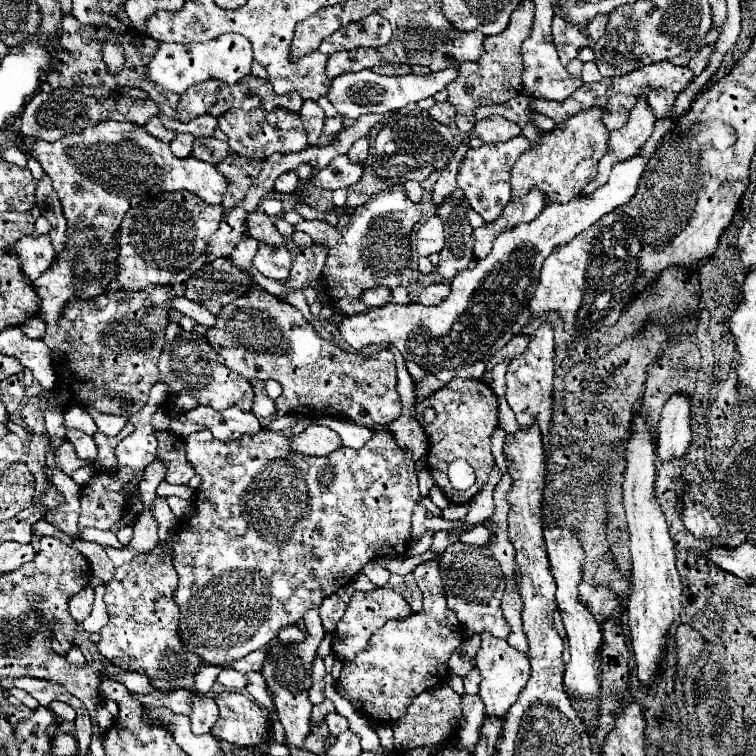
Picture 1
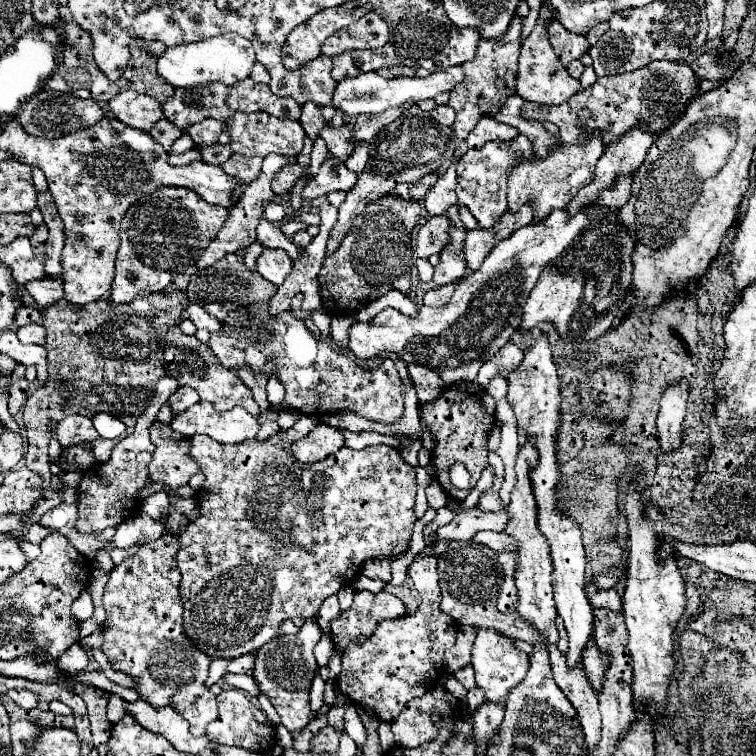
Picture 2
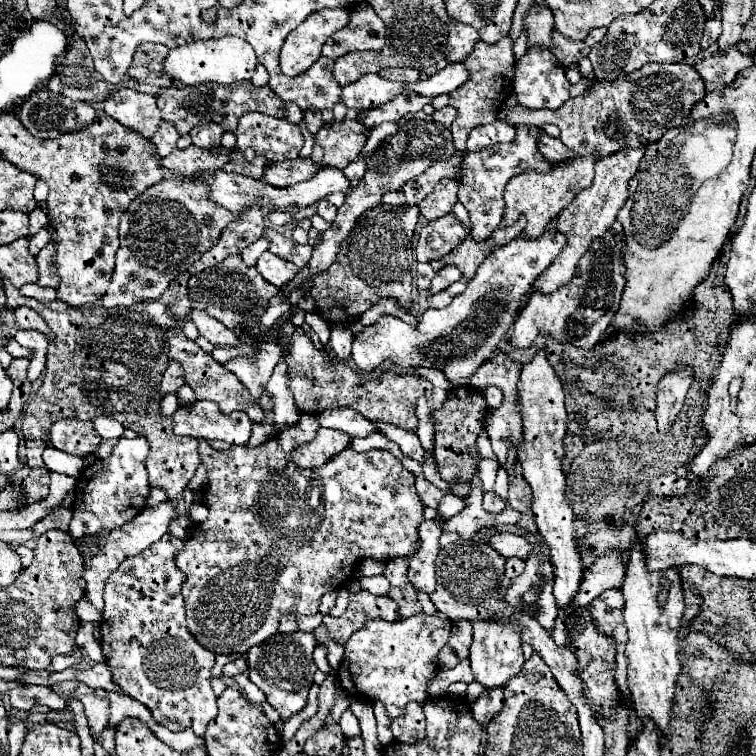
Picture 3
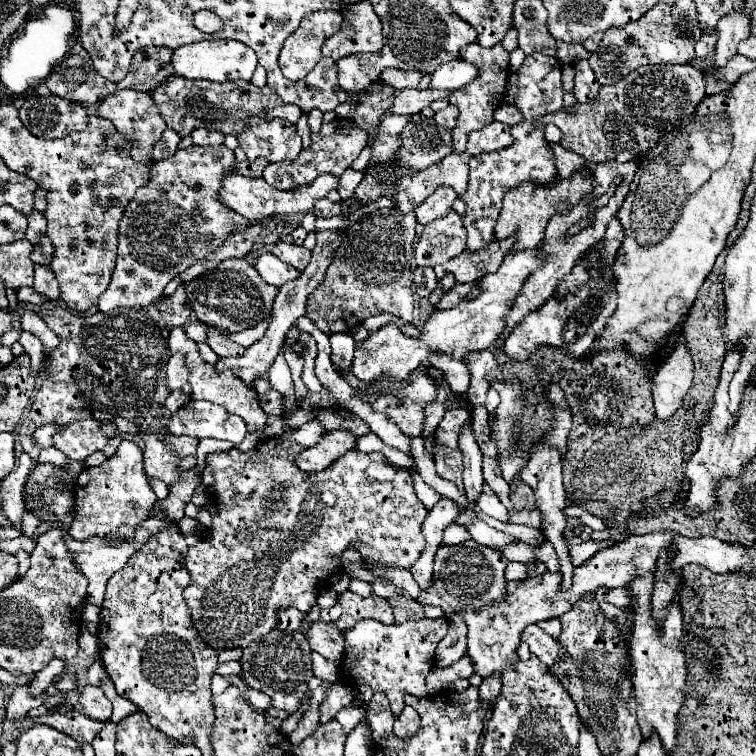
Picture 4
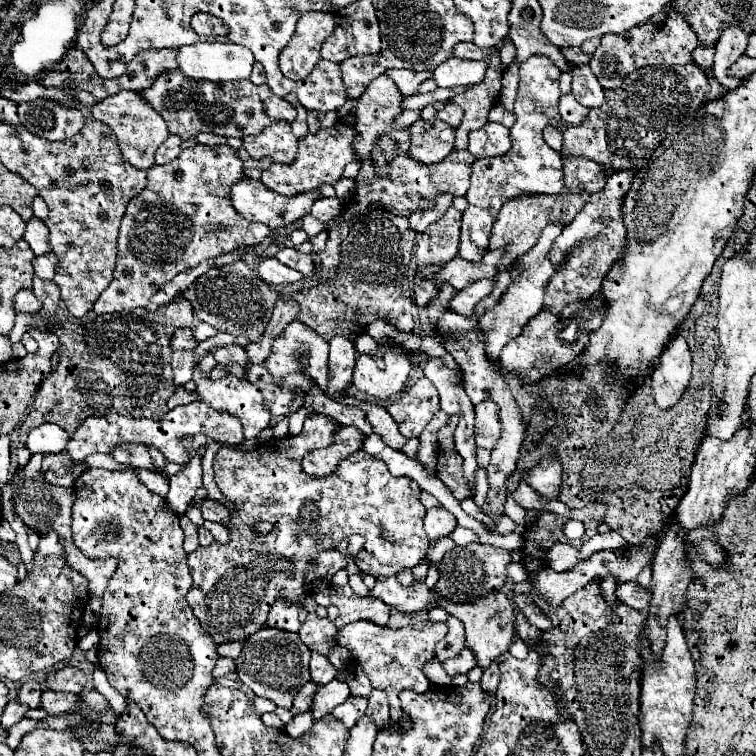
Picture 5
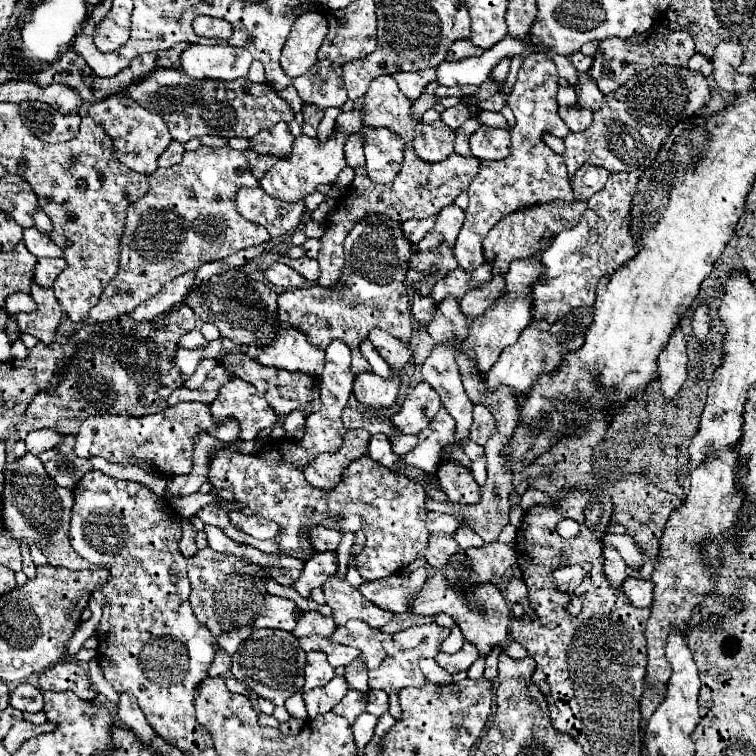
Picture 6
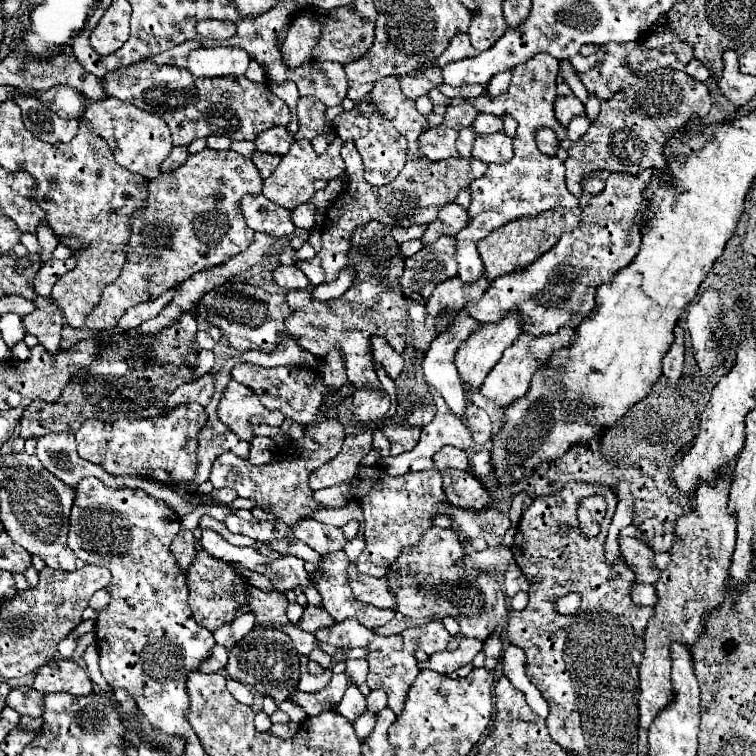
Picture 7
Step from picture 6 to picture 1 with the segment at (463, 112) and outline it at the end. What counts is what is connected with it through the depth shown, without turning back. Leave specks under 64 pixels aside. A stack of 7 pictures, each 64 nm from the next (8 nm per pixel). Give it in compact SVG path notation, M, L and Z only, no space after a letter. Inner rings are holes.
M436 102L428 112L440 124L450 124L454 120L454 116L456 116L456 108L450 102Z

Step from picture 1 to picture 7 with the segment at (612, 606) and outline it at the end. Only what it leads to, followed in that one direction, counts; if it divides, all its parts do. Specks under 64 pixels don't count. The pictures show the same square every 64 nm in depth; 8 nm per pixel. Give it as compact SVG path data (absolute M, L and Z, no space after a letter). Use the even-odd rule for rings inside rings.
M632 584L632 602L636 606L654 606L656 604L656 590L652 584Z

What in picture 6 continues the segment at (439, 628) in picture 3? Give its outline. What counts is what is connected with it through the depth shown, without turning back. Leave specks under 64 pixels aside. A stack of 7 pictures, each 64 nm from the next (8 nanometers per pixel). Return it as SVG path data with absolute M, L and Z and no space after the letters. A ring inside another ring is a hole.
M350 620L344 626L338 626L336 632L332 634L332 642L336 644L346 644L346 646L354 646L360 650L360 658L364 660L366 668L368 668L368 684L370 688L380 688L386 690L390 696L390 714L400 720L400 704L398 704L398 692L406 686L424 686L426 678L420 674L418 662L422 656L432 658L438 654L438 646L442 644L442 640L448 638L448 628L438 626L436 622L418 626L418 628L408 628L396 634L386 634L378 628L372 628L360 620Z

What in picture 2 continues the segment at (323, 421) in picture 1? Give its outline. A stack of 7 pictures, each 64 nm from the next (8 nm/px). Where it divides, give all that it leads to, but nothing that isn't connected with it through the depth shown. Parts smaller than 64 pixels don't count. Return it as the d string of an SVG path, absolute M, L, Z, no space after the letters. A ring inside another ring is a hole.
M342 430L344 438L346 438L346 446L350 448L356 448L356 450L362 450L370 444L390 444L392 448L398 448L398 442L392 438L392 436L382 436L382 434L376 434L376 432L350 432L350 430Z

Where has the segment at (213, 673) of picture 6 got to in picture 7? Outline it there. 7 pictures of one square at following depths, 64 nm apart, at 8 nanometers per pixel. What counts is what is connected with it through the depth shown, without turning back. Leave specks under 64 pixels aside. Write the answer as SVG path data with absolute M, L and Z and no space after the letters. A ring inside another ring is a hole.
M216 644L216 648L214 648L212 656L202 664L200 672L204 672L204 674L216 674L216 672L224 670L224 668L226 668L226 664L228 664L228 650L226 650L224 646Z

